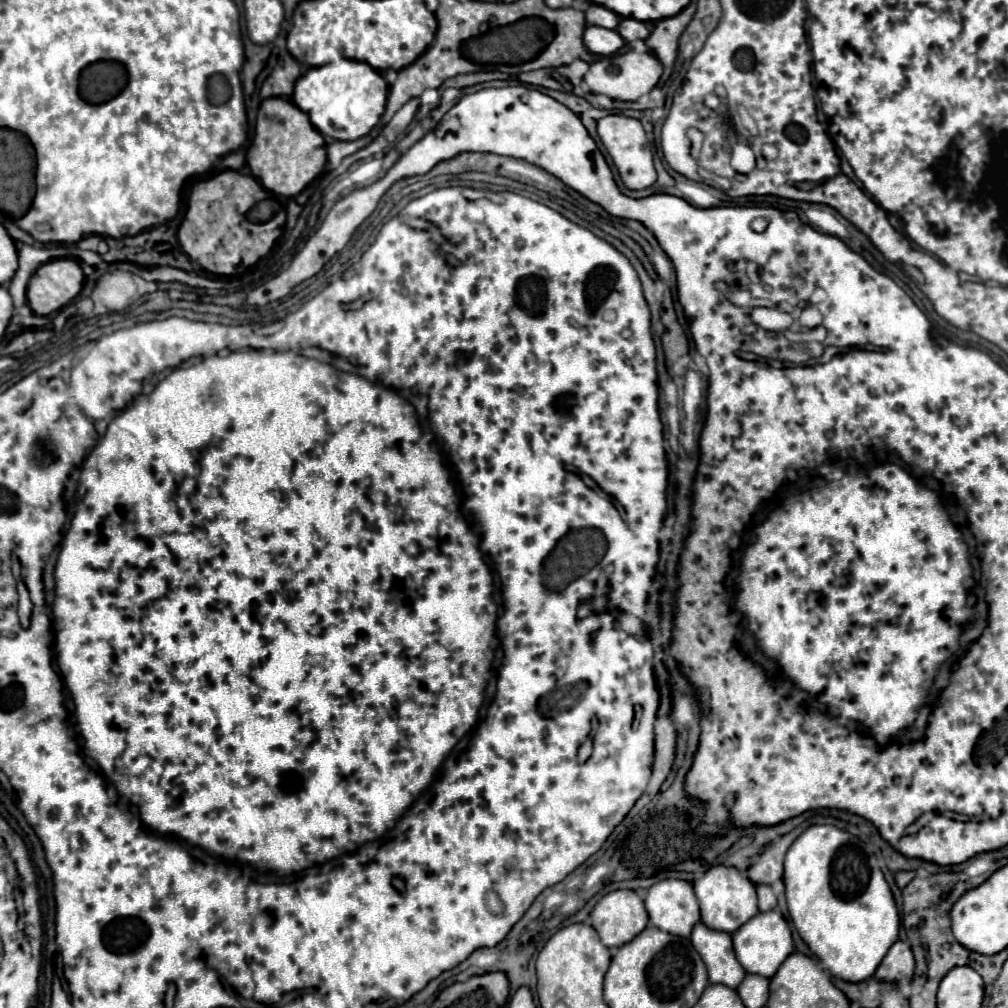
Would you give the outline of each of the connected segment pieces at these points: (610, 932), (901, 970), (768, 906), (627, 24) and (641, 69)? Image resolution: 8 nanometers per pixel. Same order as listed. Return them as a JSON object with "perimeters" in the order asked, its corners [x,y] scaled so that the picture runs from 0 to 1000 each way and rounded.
{"perimeters":[[[[609,883],[589,899],[585,917],[601,940],[615,940],[643,919],[643,907],[629,883]]],[[[891,933],[877,948],[867,970],[873,970],[875,974],[891,974],[895,970],[905,970],[905,966],[907,966],[907,946],[899,935]]],[[[754,877],[754,879],[750,879],[750,883],[752,883],[752,901],[754,903],[768,903],[770,901],[770,889],[768,889],[766,881]]],[[[617,18],[615,20],[615,26],[611,28],[611,32],[621,40],[621,42],[627,42],[627,40],[641,40],[645,30],[641,28],[639,22],[631,22],[631,18]]],[[[623,50],[619,54],[595,58],[585,63],[585,69],[579,73],[579,81],[585,85],[589,93],[599,93],[607,99],[633,99],[637,93],[643,93],[657,75],[657,63],[655,60],[641,52],[633,54],[629,50]]]]}

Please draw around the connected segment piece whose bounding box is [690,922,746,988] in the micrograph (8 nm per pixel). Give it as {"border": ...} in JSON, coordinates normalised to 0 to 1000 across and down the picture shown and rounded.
{"border":[[[692,915],[687,923],[685,933],[690,938],[694,950],[698,950],[704,976],[718,976],[726,980],[734,978],[740,964],[728,948],[724,927],[704,923]]]}

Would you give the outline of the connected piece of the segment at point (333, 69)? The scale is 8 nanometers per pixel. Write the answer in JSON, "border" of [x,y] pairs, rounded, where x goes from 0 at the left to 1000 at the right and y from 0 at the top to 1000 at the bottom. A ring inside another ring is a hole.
{"border":[[[337,60],[308,67],[300,77],[294,79],[294,89],[290,93],[292,103],[306,113],[310,125],[321,135],[331,139],[353,139],[363,135],[381,113],[385,83],[381,75],[363,62]]]}

